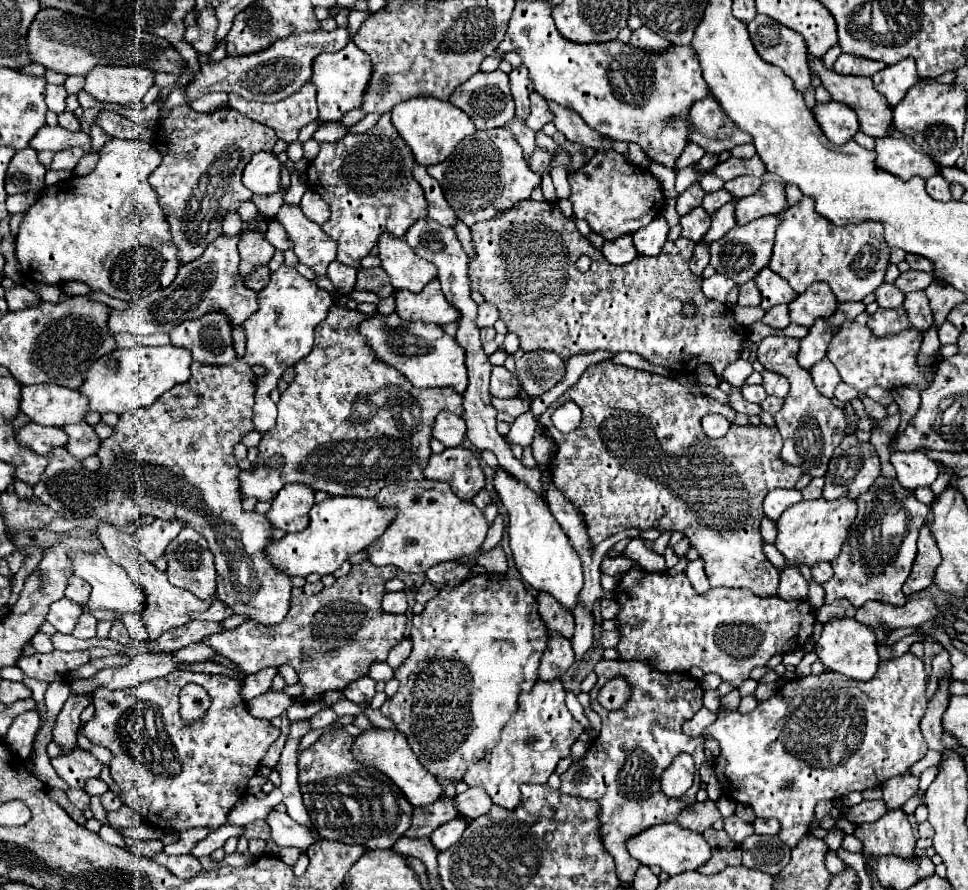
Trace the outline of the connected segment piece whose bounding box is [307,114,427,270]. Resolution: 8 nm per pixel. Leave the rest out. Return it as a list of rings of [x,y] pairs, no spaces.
[[[383,114],[379,122],[363,134],[347,134],[333,144],[321,144],[317,158],[309,162],[307,184],[331,210],[329,220],[321,228],[339,246],[337,262],[359,270],[361,260],[379,242],[383,232],[401,238],[411,224],[427,218],[423,190],[411,176],[413,164],[411,150],[393,128],[389,114]]]

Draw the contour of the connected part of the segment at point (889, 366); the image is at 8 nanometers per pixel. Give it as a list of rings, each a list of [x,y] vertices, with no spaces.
[[[845,322],[829,344],[829,360],[835,364],[845,384],[855,386],[857,390],[863,392],[871,386],[881,386],[885,390],[901,386],[923,390],[935,378],[935,370],[933,368],[921,370],[917,366],[921,340],[923,332],[917,328],[907,328],[895,336],[875,338],[867,326],[861,326],[857,322]]]

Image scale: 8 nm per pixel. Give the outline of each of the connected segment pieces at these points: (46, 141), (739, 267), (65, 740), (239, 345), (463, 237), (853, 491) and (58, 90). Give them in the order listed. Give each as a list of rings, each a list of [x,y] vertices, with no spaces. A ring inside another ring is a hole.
[[[43,126],[31,140],[29,144],[33,150],[35,148],[55,148],[51,152],[63,150],[63,148],[71,148],[71,146],[81,146],[87,152],[91,152],[91,144],[89,144],[89,136],[85,132],[69,132],[61,126]]]
[[[765,216],[765,218],[757,218],[751,224],[745,226],[735,226],[731,232],[727,232],[727,236],[723,236],[721,240],[717,240],[715,244],[709,246],[711,252],[711,266],[735,280],[735,284],[745,284],[747,280],[753,280],[757,276],[759,270],[763,270],[769,260],[771,260],[771,248],[773,248],[773,240],[775,240],[775,228],[781,224],[779,216]]]
[[[69,696],[63,710],[55,718],[53,726],[53,742],[61,746],[63,754],[71,752],[77,746],[77,732],[79,732],[79,714],[87,708],[87,696]]]
[[[233,328],[233,344],[235,344],[235,352],[239,358],[245,356],[245,332],[243,328]]]
[[[459,220],[459,222],[455,224],[455,232],[457,232],[457,238],[459,238],[465,254],[467,254],[469,260],[471,260],[471,256],[475,256],[475,250],[471,248],[471,232],[469,232],[469,226]]]
[[[847,434],[841,444],[835,448],[833,458],[829,462],[829,470],[825,474],[825,486],[823,486],[823,498],[825,500],[835,500],[835,498],[851,498],[855,500],[859,494],[867,492],[873,480],[881,474],[879,466],[879,456],[875,448],[869,442],[857,440],[855,434]]]
[[[47,84],[47,106],[49,106],[49,110],[53,110],[55,114],[61,114],[65,110],[65,98],[67,98],[67,92],[63,86]]]

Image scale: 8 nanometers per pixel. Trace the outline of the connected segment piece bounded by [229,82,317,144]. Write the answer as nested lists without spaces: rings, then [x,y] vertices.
[[[311,82],[303,84],[303,88],[299,88],[295,94],[277,104],[229,100],[229,106],[259,124],[271,126],[277,132],[277,136],[287,144],[297,140],[297,134],[303,126],[317,120],[315,86]]]

